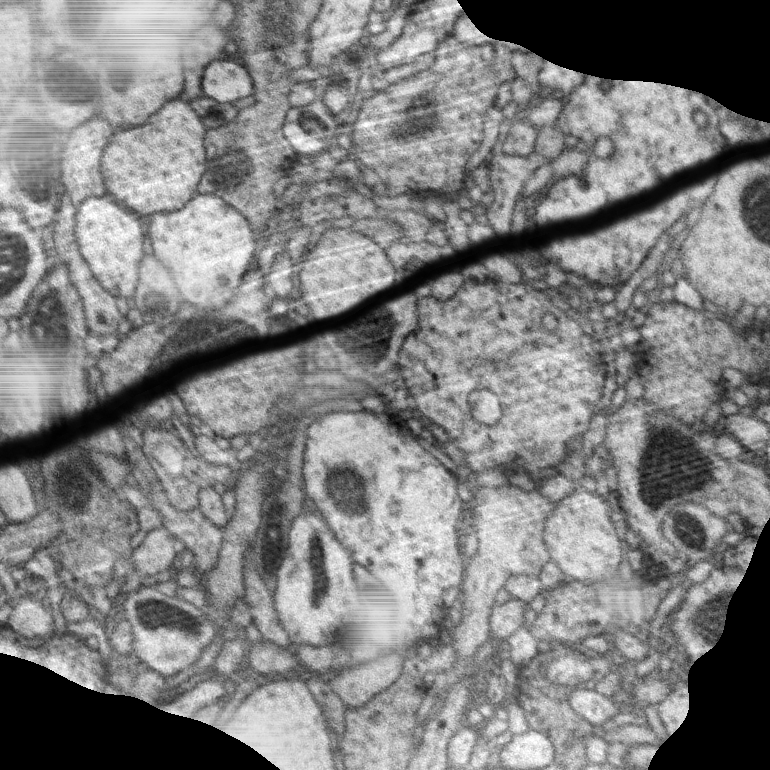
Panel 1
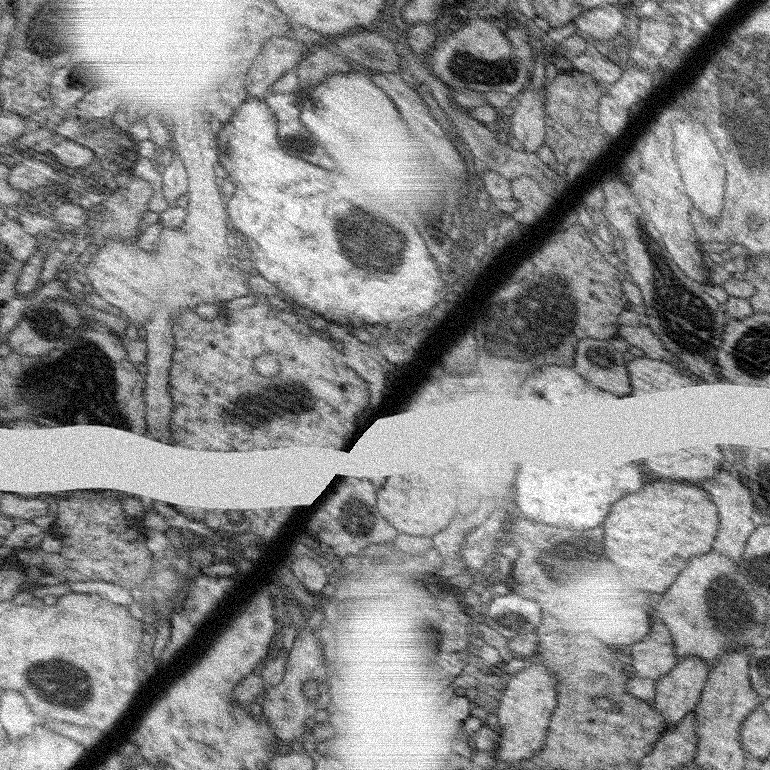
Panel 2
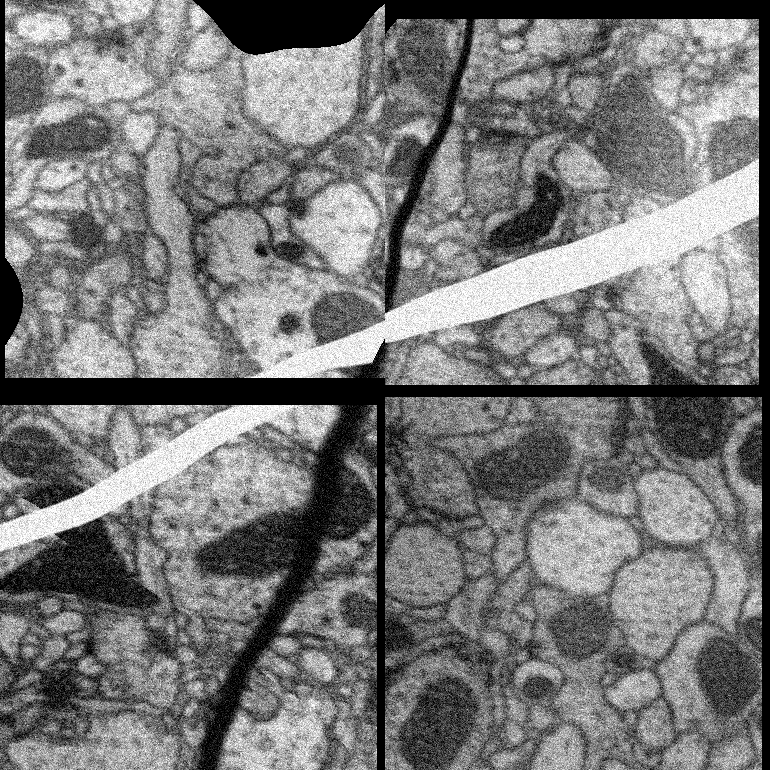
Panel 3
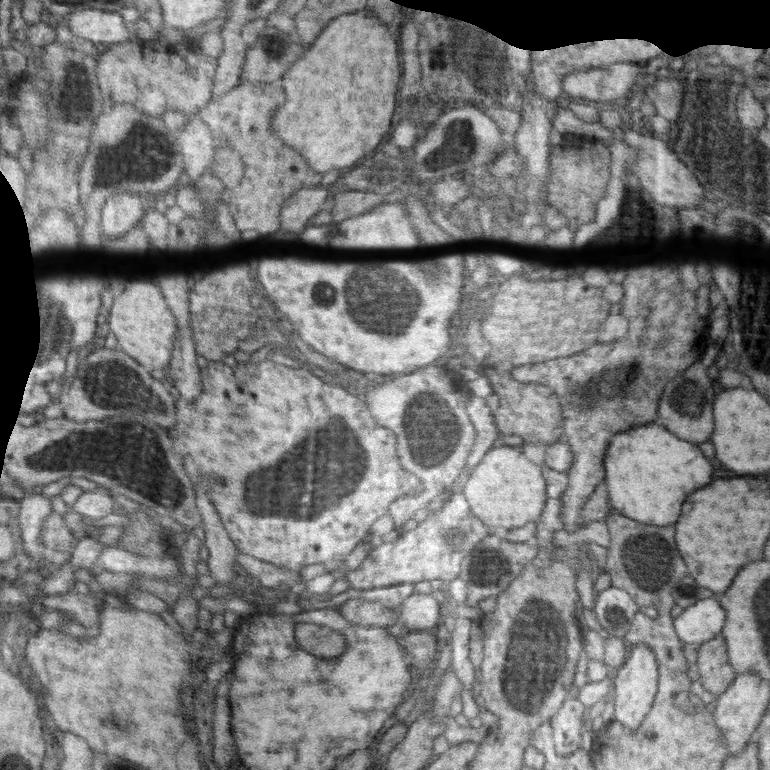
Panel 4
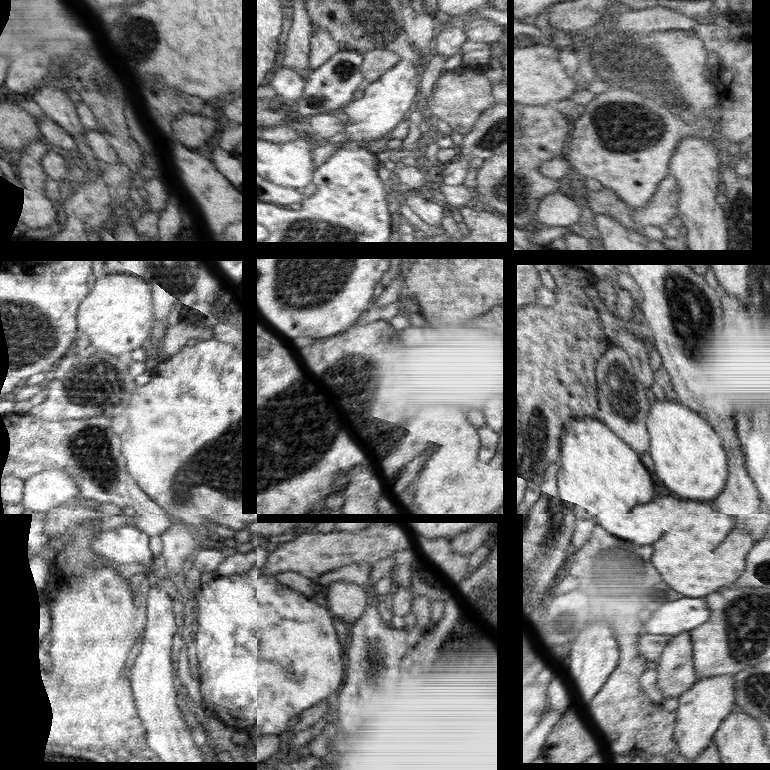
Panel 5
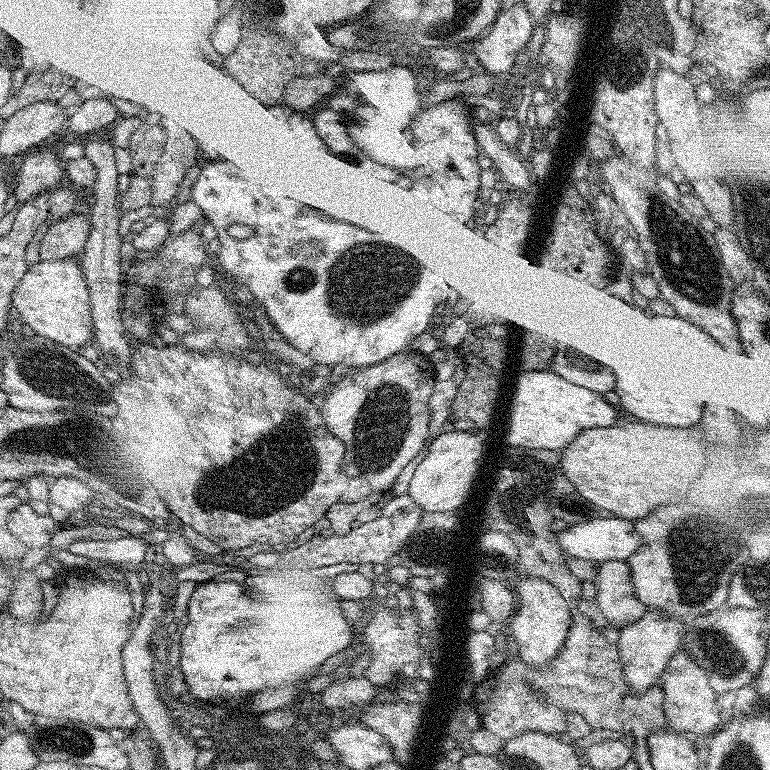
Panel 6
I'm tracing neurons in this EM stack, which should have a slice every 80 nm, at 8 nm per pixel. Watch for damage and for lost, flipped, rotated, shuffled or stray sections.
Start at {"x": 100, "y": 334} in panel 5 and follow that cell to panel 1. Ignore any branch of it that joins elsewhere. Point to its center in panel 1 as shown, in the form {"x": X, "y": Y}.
{"x": 581, "y": 537}

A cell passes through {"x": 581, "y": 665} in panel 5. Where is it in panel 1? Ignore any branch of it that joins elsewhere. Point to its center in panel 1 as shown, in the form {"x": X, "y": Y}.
{"x": 345, "y": 6}

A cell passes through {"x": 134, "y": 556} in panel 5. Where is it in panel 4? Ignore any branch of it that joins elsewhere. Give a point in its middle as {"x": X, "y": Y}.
{"x": 117, "y": 559}

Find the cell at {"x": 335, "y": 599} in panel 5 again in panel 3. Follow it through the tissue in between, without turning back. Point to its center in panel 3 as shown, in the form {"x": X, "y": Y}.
{"x": 318, "y": 664}

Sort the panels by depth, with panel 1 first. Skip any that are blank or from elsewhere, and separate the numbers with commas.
1, 2, 3, 4, 6, 5

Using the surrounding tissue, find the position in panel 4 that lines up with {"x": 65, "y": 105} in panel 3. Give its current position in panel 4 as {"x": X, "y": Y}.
{"x": 119, "y": 118}

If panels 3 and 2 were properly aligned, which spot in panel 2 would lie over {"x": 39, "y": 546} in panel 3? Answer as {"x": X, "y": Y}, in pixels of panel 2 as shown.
{"x": 21, "y": 362}

